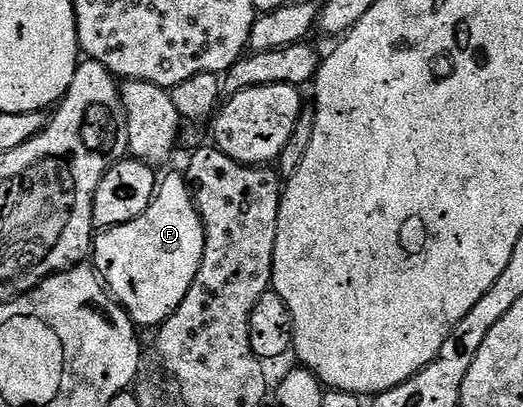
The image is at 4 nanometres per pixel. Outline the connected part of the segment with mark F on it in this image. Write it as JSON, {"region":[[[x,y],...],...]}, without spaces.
{"region":[[[182,174],[166,176],[163,180],[161,177],[148,210],[144,210],[140,218],[132,218],[132,222],[124,222],[124,226],[99,231],[92,241],[92,264],[107,292],[130,313],[131,320],[142,330],[157,329],[178,309],[180,302],[184,302],[184,294],[188,294],[188,286],[192,286],[203,258],[204,226],[194,205],[193,191]]]}

